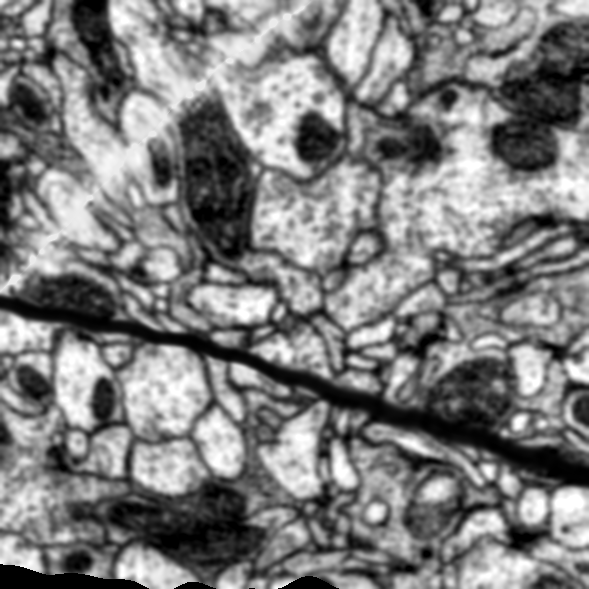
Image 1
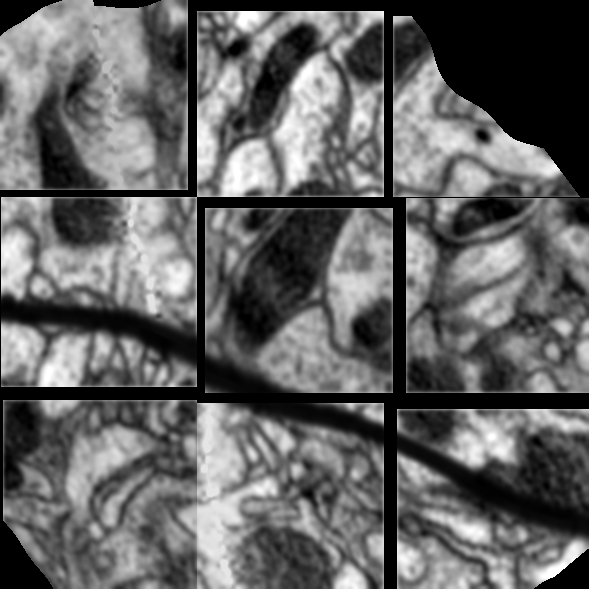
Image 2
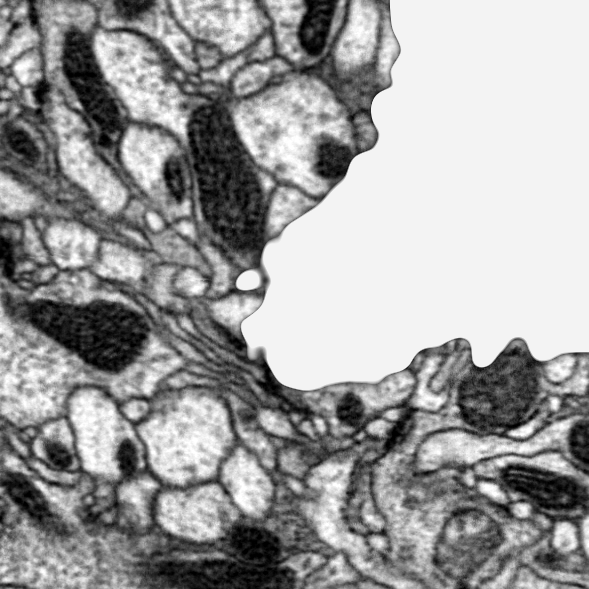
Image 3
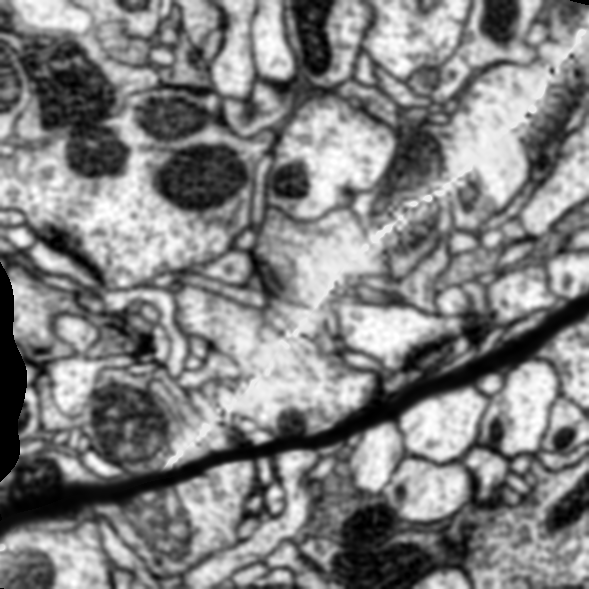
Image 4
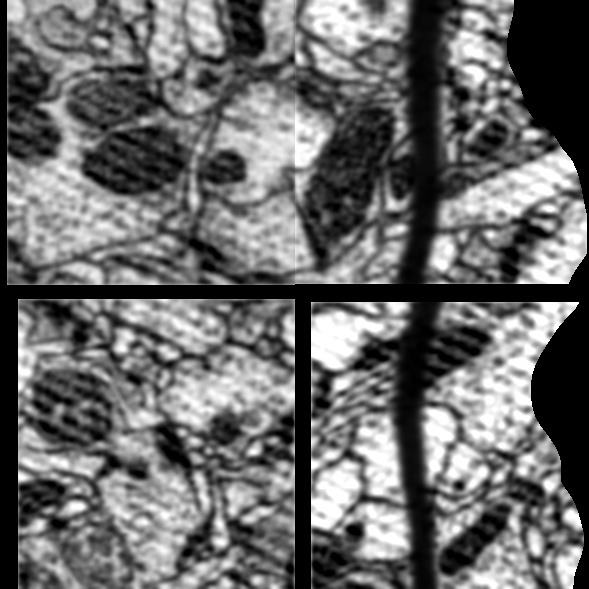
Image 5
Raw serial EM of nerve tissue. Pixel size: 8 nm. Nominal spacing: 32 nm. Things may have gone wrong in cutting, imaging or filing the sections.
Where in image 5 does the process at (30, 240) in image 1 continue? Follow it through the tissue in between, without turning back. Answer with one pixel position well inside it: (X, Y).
(463, 276)

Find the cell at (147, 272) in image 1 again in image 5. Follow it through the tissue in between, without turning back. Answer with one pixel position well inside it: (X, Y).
(401, 307)

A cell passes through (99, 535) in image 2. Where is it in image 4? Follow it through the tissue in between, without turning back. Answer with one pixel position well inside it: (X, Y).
(249, 524)

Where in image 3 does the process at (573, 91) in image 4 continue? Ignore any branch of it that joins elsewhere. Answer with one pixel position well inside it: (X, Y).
(65, 24)

